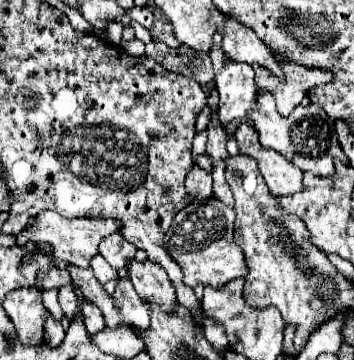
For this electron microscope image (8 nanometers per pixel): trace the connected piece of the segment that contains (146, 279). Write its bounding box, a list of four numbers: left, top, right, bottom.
[128,260,180,314]

